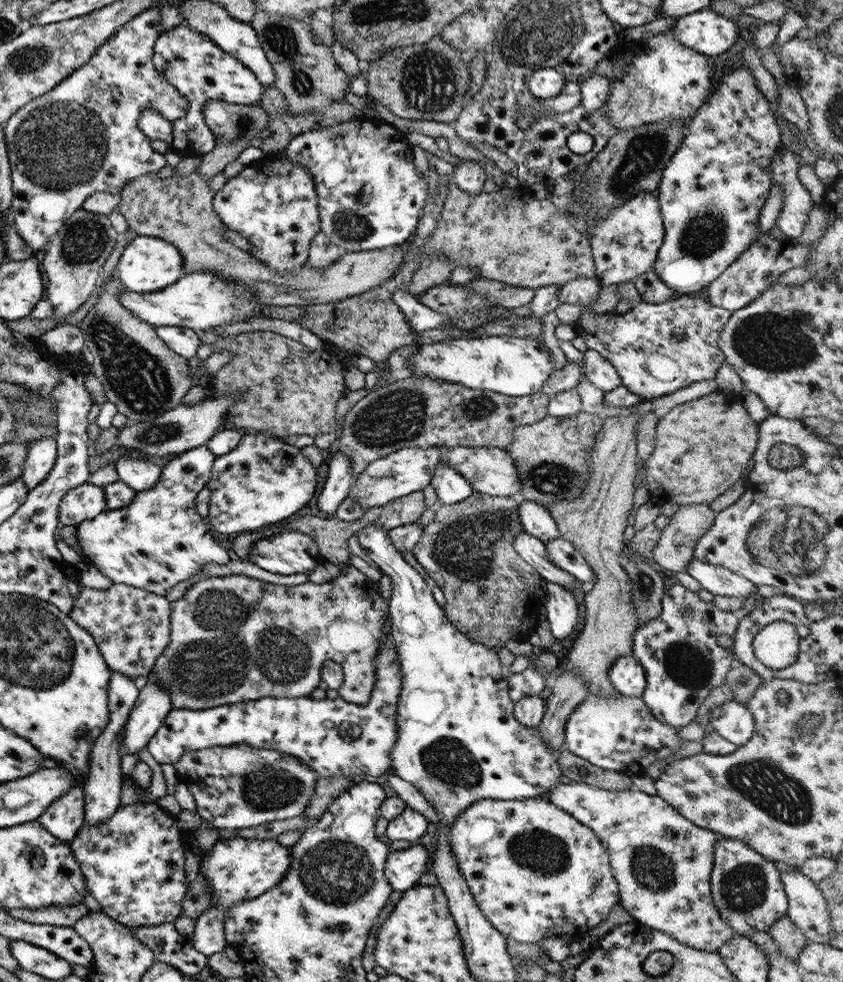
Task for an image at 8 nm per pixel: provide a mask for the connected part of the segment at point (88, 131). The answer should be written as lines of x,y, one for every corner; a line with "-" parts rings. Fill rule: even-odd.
153,8
141,11
139,14
133,16
130,21
125,22
113,36
109,36
109,40
105,40
103,44
100,44
95,51
91,53
89,60
87,60
85,64
82,64
79,68
71,72
71,74
68,74
58,86
54,86
39,98
30,100
27,104
24,104
23,107
19,108
19,110
16,110
2,127
10,165
11,188
13,191
10,207
12,227
31,250
36,252
44,249
50,237
61,228
65,219
69,218
69,215
73,214
76,210
82,208
83,201
87,196
94,192
106,192
117,195
121,187
128,180
137,178
141,175
157,173
159,169
165,166
166,158
164,154
153,151
153,148
149,145
151,140
149,140
138,127
138,118
140,117
140,112
144,108
151,107
170,121
182,117
187,108
186,100
161,75
157,74
153,68
151,55
154,42
161,34
161,18
157,9

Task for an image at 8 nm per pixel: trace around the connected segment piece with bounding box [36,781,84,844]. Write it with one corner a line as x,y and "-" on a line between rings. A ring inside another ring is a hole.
81,781
69,787
36,818
51,836
68,843
83,824
84,800

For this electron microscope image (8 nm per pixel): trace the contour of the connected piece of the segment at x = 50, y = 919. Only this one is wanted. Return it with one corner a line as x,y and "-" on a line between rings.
78,902
71,906
54,906
37,909
7,909
8,916
13,920
19,920
27,924
52,925
55,927
71,927
79,917
87,915
88,909

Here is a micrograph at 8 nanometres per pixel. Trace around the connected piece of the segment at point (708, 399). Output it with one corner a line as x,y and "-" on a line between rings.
716,390
709,395
679,404
671,408
654,426
655,447
651,457
646,460
645,478
649,494
657,494
668,502
679,506
704,504
707,506
714,498
723,494
732,484
742,480
743,468
754,454
758,430
751,416
742,408
739,396
724,394

